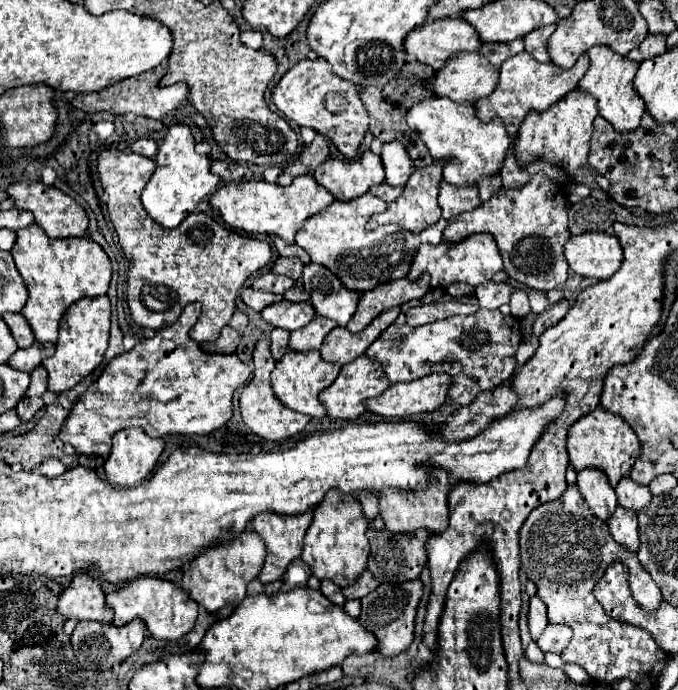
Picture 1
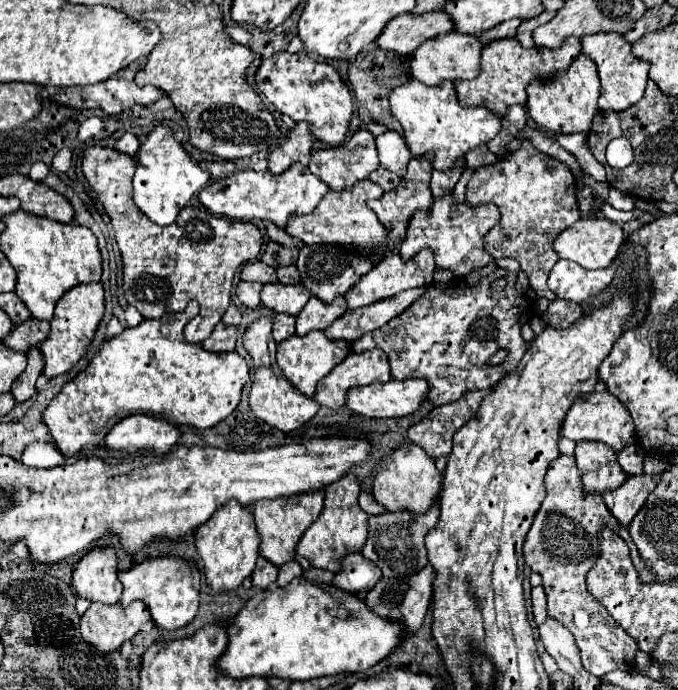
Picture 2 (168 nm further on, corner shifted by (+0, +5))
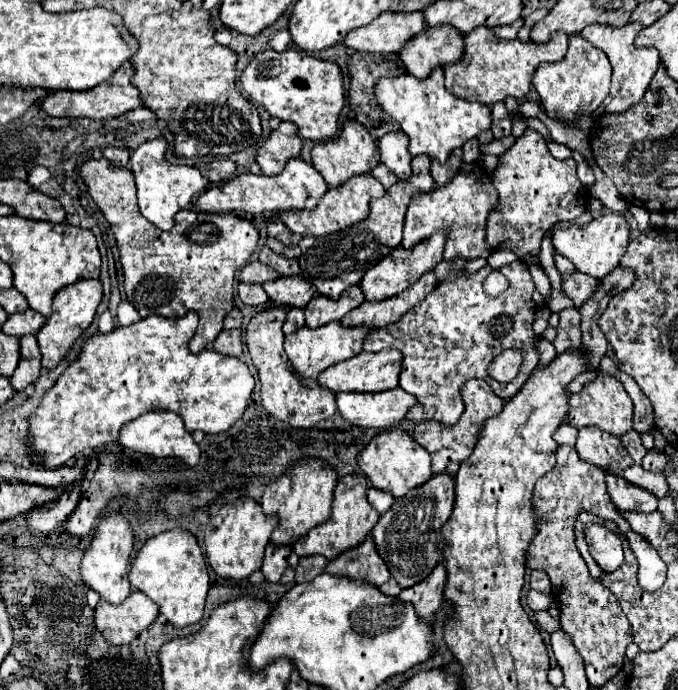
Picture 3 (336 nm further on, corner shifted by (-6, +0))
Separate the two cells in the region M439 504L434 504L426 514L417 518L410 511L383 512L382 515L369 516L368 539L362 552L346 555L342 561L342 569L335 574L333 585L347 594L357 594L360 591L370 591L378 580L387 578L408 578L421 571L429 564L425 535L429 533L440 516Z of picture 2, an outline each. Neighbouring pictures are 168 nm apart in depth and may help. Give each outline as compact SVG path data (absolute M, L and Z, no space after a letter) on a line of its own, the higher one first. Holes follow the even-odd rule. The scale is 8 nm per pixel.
M437 503L421 518L415 517L410 511L383 512L382 515L369 516L368 539L362 548L362 555L378 565L383 577L403 579L415 575L429 564L425 535L438 523L440 511Z
M362 553L346 555L342 561L342 569L335 574L333 585L347 594L370 591L382 578L380 568L369 561Z

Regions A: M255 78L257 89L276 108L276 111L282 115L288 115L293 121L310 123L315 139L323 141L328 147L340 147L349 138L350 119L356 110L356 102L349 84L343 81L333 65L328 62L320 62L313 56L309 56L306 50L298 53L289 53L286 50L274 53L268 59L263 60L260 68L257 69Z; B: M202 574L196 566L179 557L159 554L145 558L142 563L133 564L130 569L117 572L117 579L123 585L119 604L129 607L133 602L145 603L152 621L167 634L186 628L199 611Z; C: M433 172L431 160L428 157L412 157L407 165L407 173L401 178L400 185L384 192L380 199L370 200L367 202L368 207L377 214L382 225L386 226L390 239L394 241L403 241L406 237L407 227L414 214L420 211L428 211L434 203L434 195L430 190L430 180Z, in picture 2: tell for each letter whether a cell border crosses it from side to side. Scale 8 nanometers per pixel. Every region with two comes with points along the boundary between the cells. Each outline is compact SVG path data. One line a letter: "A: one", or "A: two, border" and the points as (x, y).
A: one
B: one
C: one

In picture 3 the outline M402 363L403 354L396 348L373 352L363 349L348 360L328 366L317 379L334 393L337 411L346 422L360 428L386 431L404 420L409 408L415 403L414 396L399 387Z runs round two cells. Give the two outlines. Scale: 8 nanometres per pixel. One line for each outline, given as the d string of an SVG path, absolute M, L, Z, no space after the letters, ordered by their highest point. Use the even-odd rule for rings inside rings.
M385 348L380 351L362 350L348 360L342 360L320 372L319 383L331 390L334 395L339 392L374 393L399 387L403 354L396 348Z
M400 387L383 392L339 392L335 395L337 411L346 422L360 428L383 431L404 420L413 403L414 396Z

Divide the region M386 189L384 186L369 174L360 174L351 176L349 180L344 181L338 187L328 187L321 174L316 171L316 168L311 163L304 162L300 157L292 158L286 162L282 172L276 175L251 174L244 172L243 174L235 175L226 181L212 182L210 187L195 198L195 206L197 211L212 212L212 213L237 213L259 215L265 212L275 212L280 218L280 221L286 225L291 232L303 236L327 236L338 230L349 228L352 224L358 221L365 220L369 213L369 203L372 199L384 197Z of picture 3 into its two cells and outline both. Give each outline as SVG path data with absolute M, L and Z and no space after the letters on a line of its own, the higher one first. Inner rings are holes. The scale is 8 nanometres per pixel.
M300 157L286 162L282 172L276 175L251 174L244 172L226 181L212 182L210 187L195 198L197 211L212 213L237 213L259 215L265 212L279 213L288 209L316 208L326 190L328 190L321 174L311 163L304 162Z
M371 173L355 175L338 187L329 187L316 208L288 209L277 213L277 216L291 232L300 234L302 237L327 236L327 234L333 234L338 230L349 228L358 221L365 220L365 217L368 217L370 201L384 197L385 194L386 189Z

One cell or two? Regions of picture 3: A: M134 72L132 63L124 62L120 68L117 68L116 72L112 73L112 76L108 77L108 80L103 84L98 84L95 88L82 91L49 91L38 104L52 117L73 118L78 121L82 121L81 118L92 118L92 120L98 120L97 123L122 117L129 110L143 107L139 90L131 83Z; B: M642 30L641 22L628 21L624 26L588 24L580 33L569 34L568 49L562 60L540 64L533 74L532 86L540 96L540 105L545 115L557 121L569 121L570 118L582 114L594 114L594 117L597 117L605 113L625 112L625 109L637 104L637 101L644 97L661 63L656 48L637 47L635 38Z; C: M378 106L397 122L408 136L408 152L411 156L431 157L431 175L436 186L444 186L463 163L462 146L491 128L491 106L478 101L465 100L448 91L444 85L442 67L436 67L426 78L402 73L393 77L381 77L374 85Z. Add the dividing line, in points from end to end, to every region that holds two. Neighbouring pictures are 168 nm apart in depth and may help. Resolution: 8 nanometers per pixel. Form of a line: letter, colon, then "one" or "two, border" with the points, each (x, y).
A: one
B: two, border (579, 34), (605, 54), (612, 68), (609, 91), (594, 110), (594, 113)
C: two, border (461, 149), (456, 147), (442, 163), (437, 158), (431, 159)

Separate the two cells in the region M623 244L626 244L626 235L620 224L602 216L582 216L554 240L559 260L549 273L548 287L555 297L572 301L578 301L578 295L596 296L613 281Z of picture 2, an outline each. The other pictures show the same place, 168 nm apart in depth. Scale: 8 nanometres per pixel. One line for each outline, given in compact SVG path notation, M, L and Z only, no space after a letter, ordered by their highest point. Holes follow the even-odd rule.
M582 216L577 223L568 227L554 240L554 251L559 259L566 259L590 270L607 269L619 259L619 252L626 244L622 226L602 216Z
M559 259L549 273L548 287L557 298L578 301L578 295L597 295L617 272L617 261L607 269L590 270L566 259Z

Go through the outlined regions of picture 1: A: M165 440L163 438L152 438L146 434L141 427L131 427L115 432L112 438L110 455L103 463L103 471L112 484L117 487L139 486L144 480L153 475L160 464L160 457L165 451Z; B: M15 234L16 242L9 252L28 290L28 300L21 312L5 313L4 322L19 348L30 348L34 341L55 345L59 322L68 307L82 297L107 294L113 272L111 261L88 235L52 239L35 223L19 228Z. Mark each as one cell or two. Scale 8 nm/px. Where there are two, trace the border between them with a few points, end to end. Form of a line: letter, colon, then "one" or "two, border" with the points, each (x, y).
A: one
B: two, border (21, 312), (29, 326), (35, 340)

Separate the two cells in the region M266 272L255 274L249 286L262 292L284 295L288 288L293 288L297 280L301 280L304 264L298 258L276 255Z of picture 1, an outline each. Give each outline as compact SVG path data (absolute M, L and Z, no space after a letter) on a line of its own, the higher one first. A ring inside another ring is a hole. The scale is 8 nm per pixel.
M276 255L270 263L270 269L268 271L274 274L289 276L292 280L301 280L302 269L304 264L298 258L284 257Z
M266 271L255 274L249 282L249 286L262 292L284 295L288 288L293 288L295 280L289 276L274 274Z

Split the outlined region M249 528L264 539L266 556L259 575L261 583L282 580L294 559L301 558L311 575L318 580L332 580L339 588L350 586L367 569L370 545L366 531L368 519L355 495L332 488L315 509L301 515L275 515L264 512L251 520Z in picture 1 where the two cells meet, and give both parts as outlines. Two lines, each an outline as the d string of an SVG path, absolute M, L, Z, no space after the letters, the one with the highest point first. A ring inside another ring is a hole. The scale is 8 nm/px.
M332 488L313 509L314 519L304 535L304 547L300 558L311 575L318 580L332 580L339 588L350 586L367 569L370 545L366 531L368 519L355 495L344 494Z
M313 509L303 512L301 515L275 515L275 513L264 512L256 515L251 520L249 528L254 529L264 539L266 556L259 575L261 583L270 584L276 580L282 580L289 565L294 559L300 557L304 547L304 535L314 519Z

